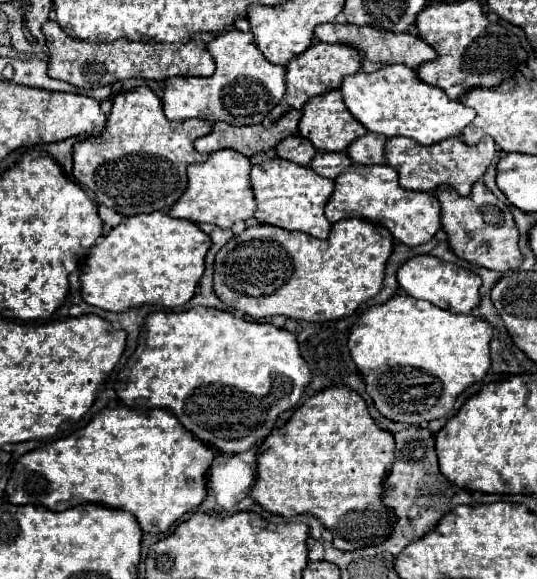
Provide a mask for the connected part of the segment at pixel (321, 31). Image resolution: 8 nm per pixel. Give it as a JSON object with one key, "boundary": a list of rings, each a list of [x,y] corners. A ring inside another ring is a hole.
{"boundary":[[[325,23],[325,25],[319,25],[315,29],[315,37],[319,41],[325,41],[325,43],[345,43],[345,45],[351,45],[357,51],[361,51],[363,53],[363,61],[361,61],[363,71],[375,71],[375,69],[381,69],[381,67],[393,65],[393,63],[401,63],[405,67],[417,69],[421,63],[431,61],[431,59],[437,57],[437,51],[417,35],[377,31],[373,27],[359,27],[359,25],[351,25],[351,23]]]}

